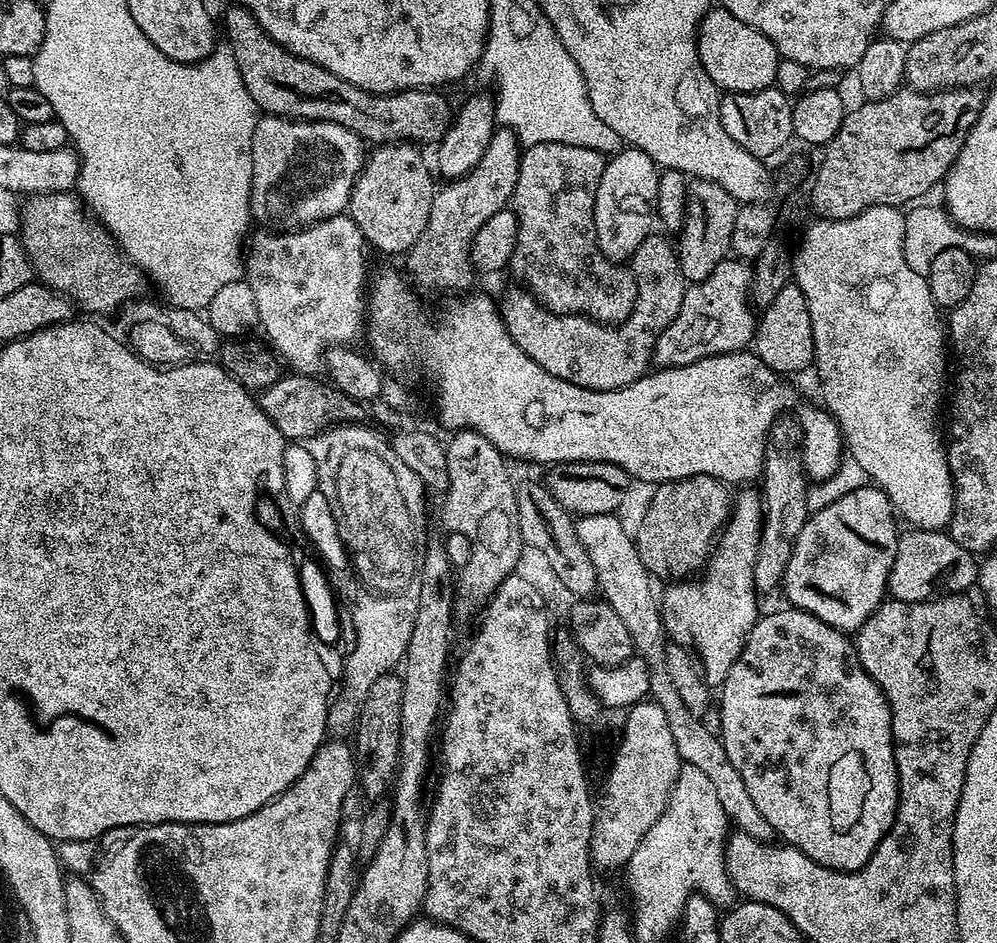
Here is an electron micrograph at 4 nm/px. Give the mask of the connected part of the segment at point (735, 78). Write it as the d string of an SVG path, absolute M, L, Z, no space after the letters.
M719 6L709 7L702 18L700 29L696 32L698 58L715 82L716 87L725 93L757 92L763 88L771 88L776 83L776 67L781 57L776 48L754 26L746 26L730 10Z

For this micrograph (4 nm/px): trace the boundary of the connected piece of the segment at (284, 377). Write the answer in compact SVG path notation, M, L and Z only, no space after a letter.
M282 374L278 382L263 388L258 399L266 418L270 418L274 426L278 426L278 430L288 442L292 440L307 442L309 438L324 432L327 428L360 426L366 420L366 408L363 403L347 397L331 383L323 384L322 381L315 380L312 374Z

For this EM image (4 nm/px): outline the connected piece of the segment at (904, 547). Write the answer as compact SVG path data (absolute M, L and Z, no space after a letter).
M912 528L901 531L896 541L894 566L890 566L887 595L902 602L922 602L941 594L964 594L968 587L978 580L978 560L968 552L947 531Z

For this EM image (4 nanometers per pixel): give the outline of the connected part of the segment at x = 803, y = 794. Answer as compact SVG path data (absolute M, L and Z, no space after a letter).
M784 606L781 612L772 612L769 616L761 615L757 619L756 625L746 638L742 654L736 659L734 666L730 666L730 674L726 674L719 692L720 741L724 743L730 762L734 762L734 770L742 774L742 782L750 793L754 806L758 806L762 818L770 822L773 833L783 843L802 850L806 858L827 868L839 872L857 872L859 868L866 866L868 859L872 857L872 851L882 842L882 838L896 821L896 810L900 806L900 780L896 776L896 750L892 746L892 711L878 682L874 682L874 678L866 674L856 653L855 643L834 626L826 626L826 622L814 618L814 614L806 614L800 608Z

